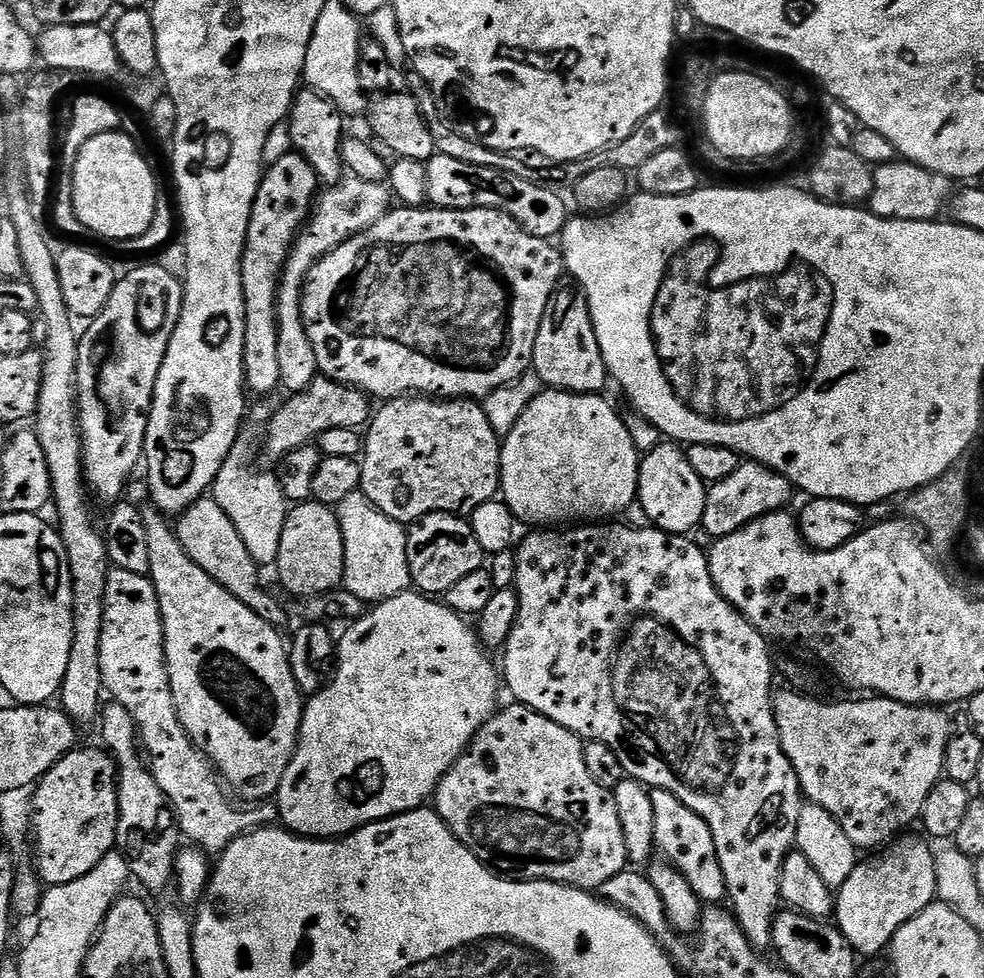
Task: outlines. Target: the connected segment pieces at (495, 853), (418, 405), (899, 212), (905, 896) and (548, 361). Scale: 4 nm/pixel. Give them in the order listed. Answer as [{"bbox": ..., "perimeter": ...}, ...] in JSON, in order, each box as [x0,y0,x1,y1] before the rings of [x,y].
[{"bbox":[434,703,629,890],"perimeter":[[[509,703],[509,708],[501,707],[499,711],[489,718],[476,732],[468,749],[461,754],[458,762],[450,766],[450,770],[436,787],[434,797],[434,811],[438,813],[450,826],[450,830],[476,857],[493,872],[516,880],[552,880],[555,884],[569,884],[572,888],[585,890],[598,890],[602,882],[614,878],[614,874],[625,871],[629,867],[626,854],[626,842],[622,838],[622,822],[618,822],[618,806],[614,806],[614,798],[609,789],[598,786],[594,778],[590,778],[590,770],[586,770],[584,757],[585,741],[575,736],[570,730],[558,726],[558,722],[550,722],[542,714],[532,708],[525,708],[522,704]]]},{"bbox":[359,394,501,526],"perimeter":[[[412,394],[407,398],[397,398],[379,405],[380,409],[371,417],[372,425],[368,428],[368,436],[362,440],[362,459],[360,465],[360,487],[359,491],[363,492],[366,498],[382,514],[394,518],[399,524],[411,526],[417,520],[432,512],[451,512],[453,514],[471,514],[482,502],[497,499],[500,492],[500,445],[501,437],[494,434],[494,426],[486,422],[486,414],[483,407],[472,398],[425,398],[420,394]]]},{"bbox":[867,158,954,220],"perimeter":[[[897,158],[888,164],[881,164],[872,173],[874,186],[867,207],[875,216],[887,220],[935,220],[945,215],[954,195],[953,181],[942,174],[934,174],[917,164]]]},{"bbox":[834,834,937,956],"perimeter":[[[906,834],[872,858],[861,859],[834,898],[834,920],[857,955],[874,956],[891,945],[892,938],[910,918],[916,917],[937,897],[935,851]]]},{"bbox":[532,287,610,396],"perimeter":[[[557,287],[555,294],[546,306],[546,314],[542,318],[542,326],[538,326],[538,342],[534,342],[532,368],[540,375],[541,385],[561,392],[577,392],[583,396],[603,393],[604,387],[610,384],[608,367],[604,364],[602,350],[598,346],[598,338],[594,334],[594,322],[590,318],[588,300],[583,291],[575,287]]]}]

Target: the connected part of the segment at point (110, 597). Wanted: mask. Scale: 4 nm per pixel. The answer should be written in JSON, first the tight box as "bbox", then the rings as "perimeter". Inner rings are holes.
{"bbox":[100,568,277,854],"perimeter":[[[121,568],[109,571],[104,590],[100,673],[103,691],[107,695],[109,692],[115,703],[130,710],[139,743],[146,753],[146,763],[168,800],[176,817],[176,826],[185,841],[193,840],[196,843],[193,845],[205,853],[219,854],[238,834],[257,826],[271,825],[277,819],[275,803],[260,802],[255,806],[244,806],[248,808],[235,808],[224,797],[226,788],[212,761],[192,745],[191,738],[176,717],[168,667],[164,661],[162,614],[156,588],[148,576],[130,574]]]}

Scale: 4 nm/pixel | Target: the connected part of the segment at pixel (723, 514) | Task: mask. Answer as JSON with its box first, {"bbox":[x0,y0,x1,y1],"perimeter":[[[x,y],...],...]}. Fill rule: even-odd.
{"bbox":[702,462,794,538],"perimeter":[[[742,462],[730,478],[711,485],[704,498],[704,518],[702,528],[709,532],[709,537],[719,538],[734,534],[742,526],[754,522],[771,512],[779,512],[789,507],[794,489],[785,476],[770,470],[761,464]]]}

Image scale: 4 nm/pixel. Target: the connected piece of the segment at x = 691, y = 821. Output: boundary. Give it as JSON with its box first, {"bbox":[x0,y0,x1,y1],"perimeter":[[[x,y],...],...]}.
{"bbox":[651,788,727,906],"perimeter":[[[661,788],[651,789],[652,801],[654,802],[654,838],[656,839],[656,852],[659,853],[667,863],[678,869],[682,878],[690,882],[690,890],[708,906],[716,906],[727,897],[726,882],[722,874],[722,862],[718,862],[718,850],[714,846],[714,834],[710,834],[710,826],[690,806],[686,806],[674,794],[670,794]]]}

